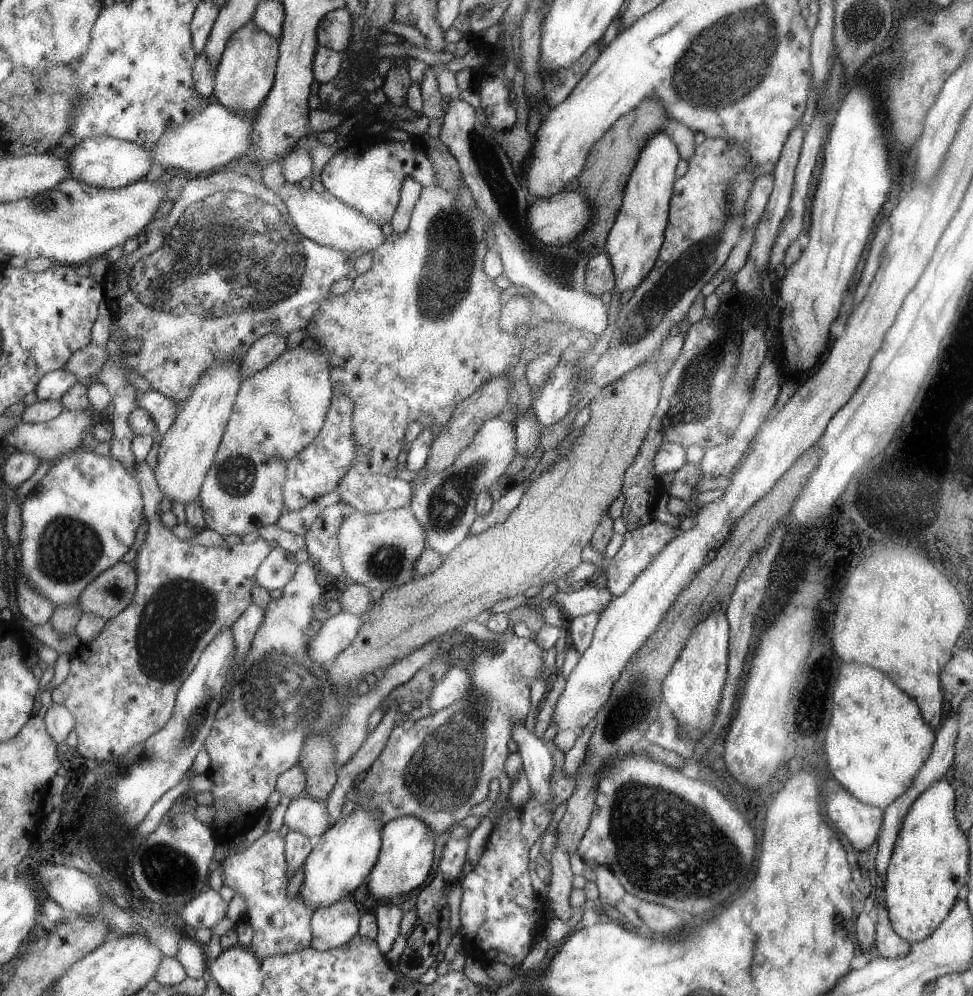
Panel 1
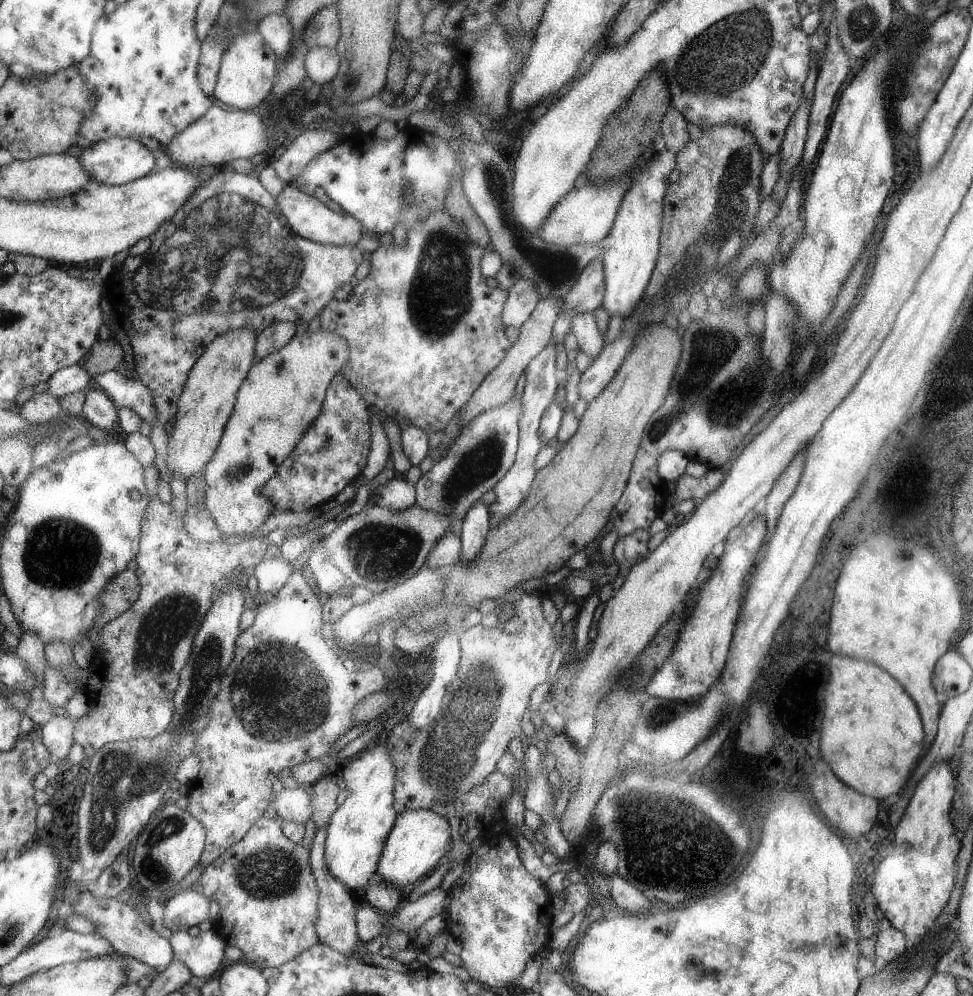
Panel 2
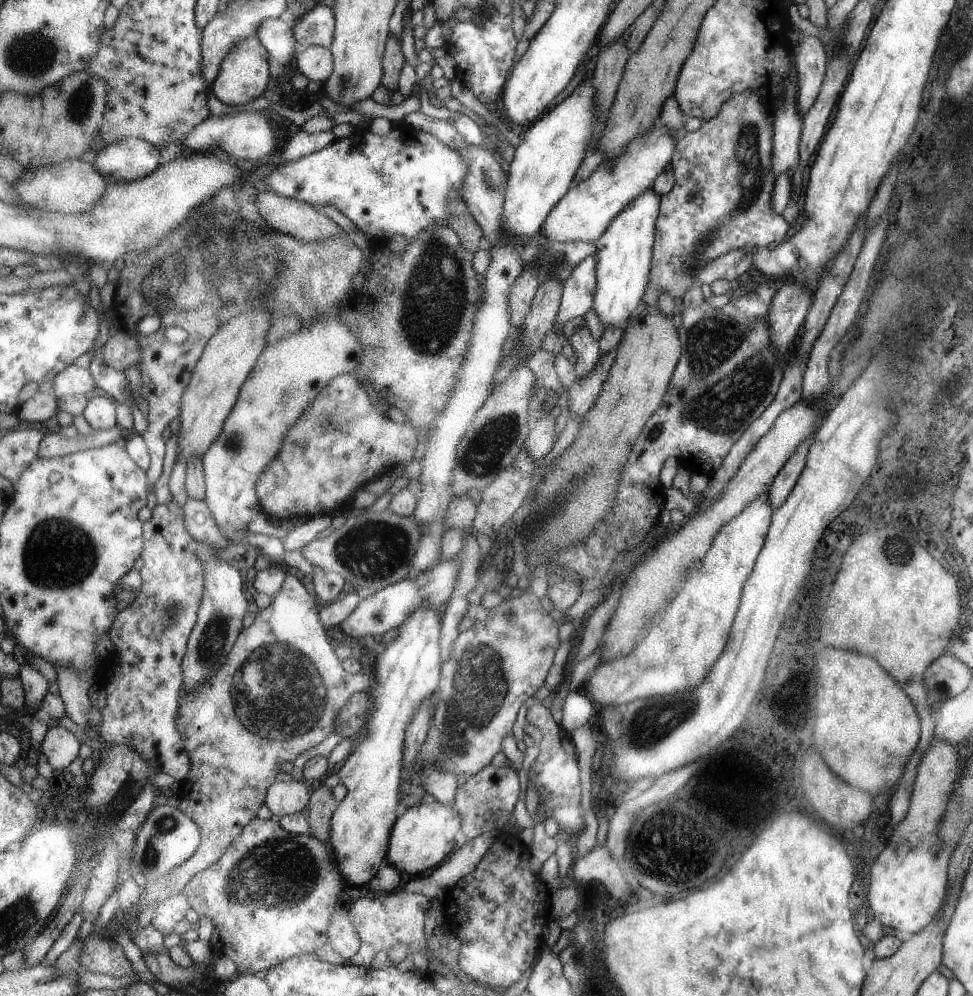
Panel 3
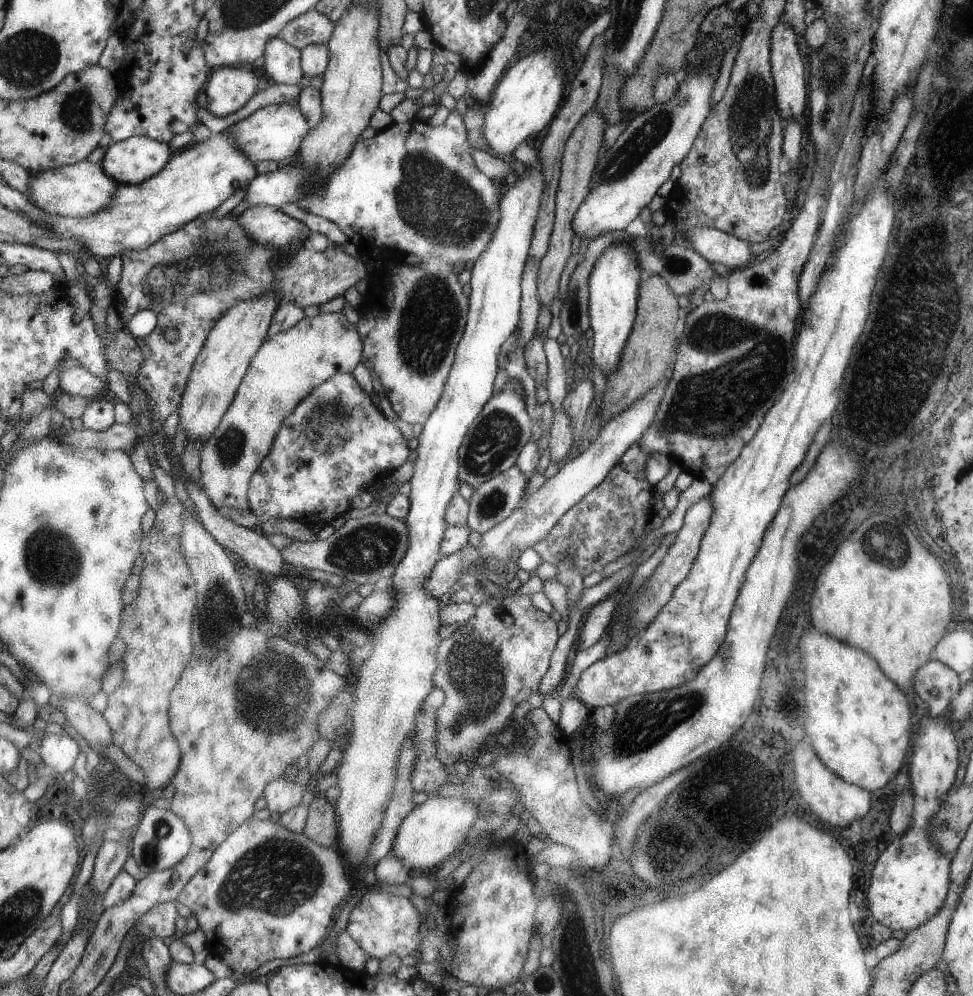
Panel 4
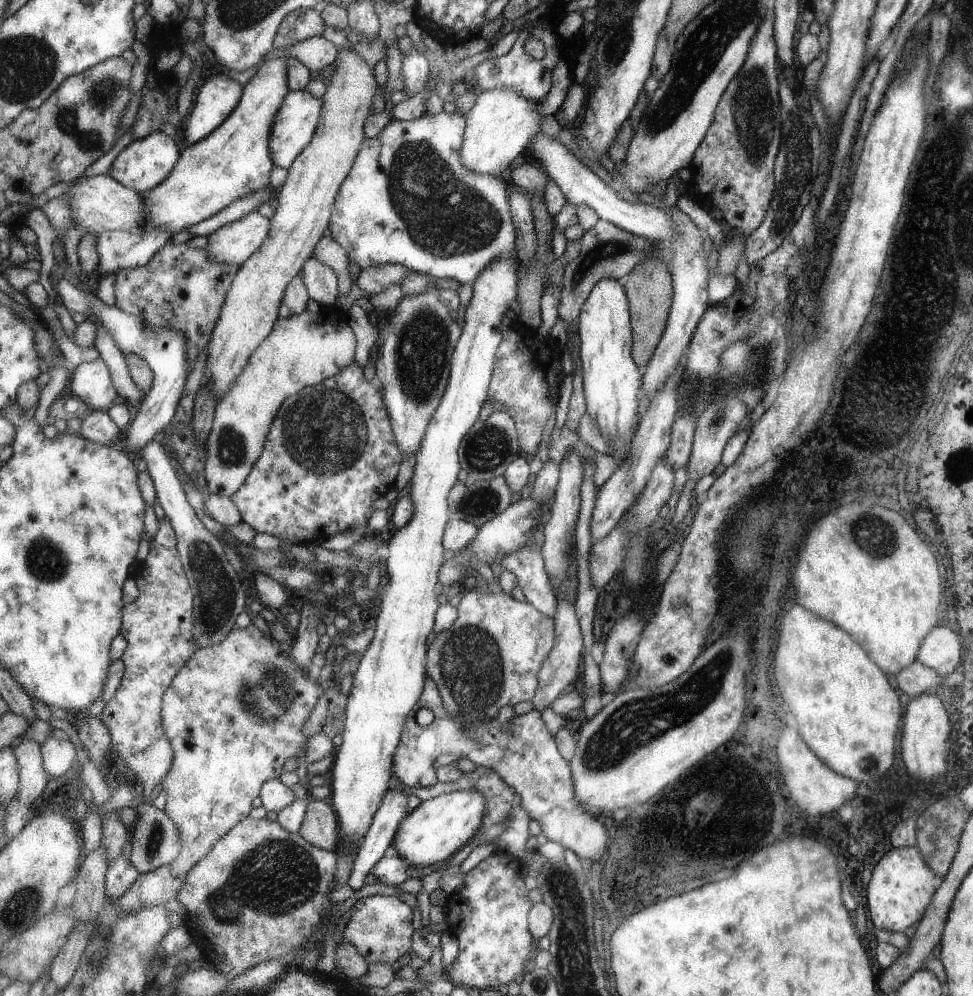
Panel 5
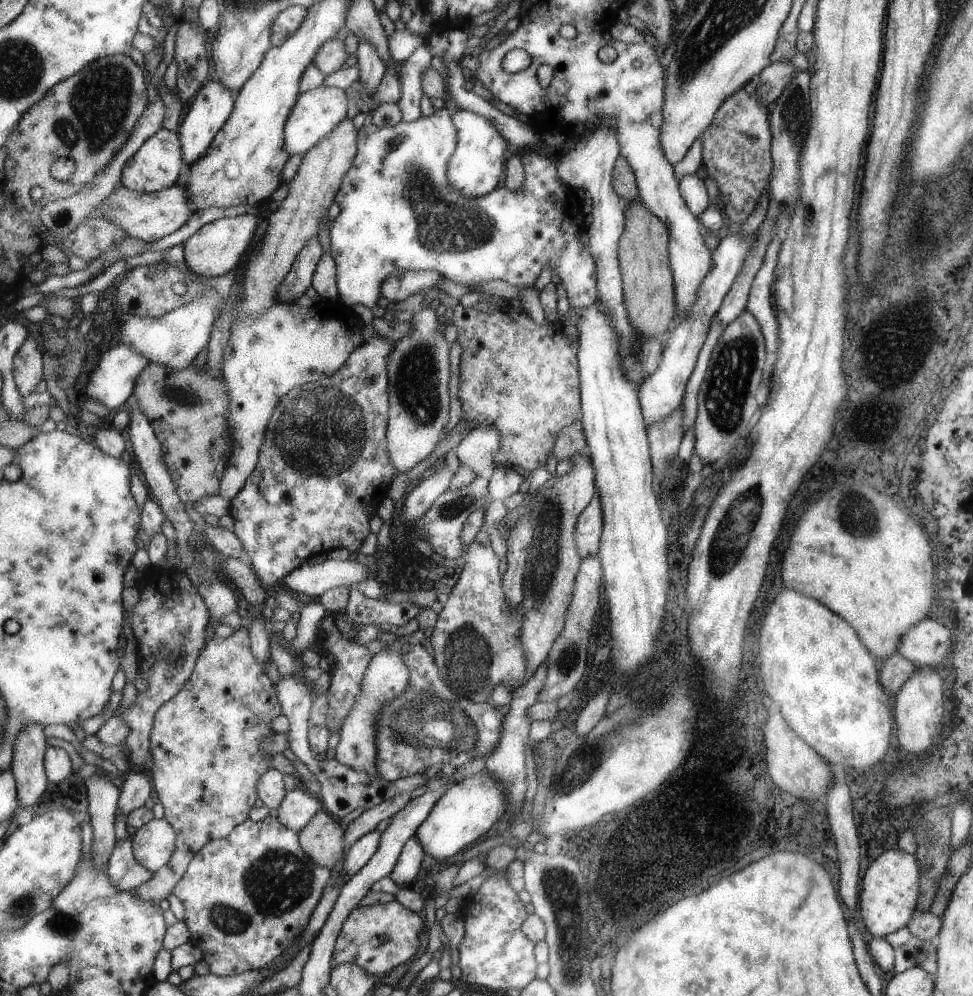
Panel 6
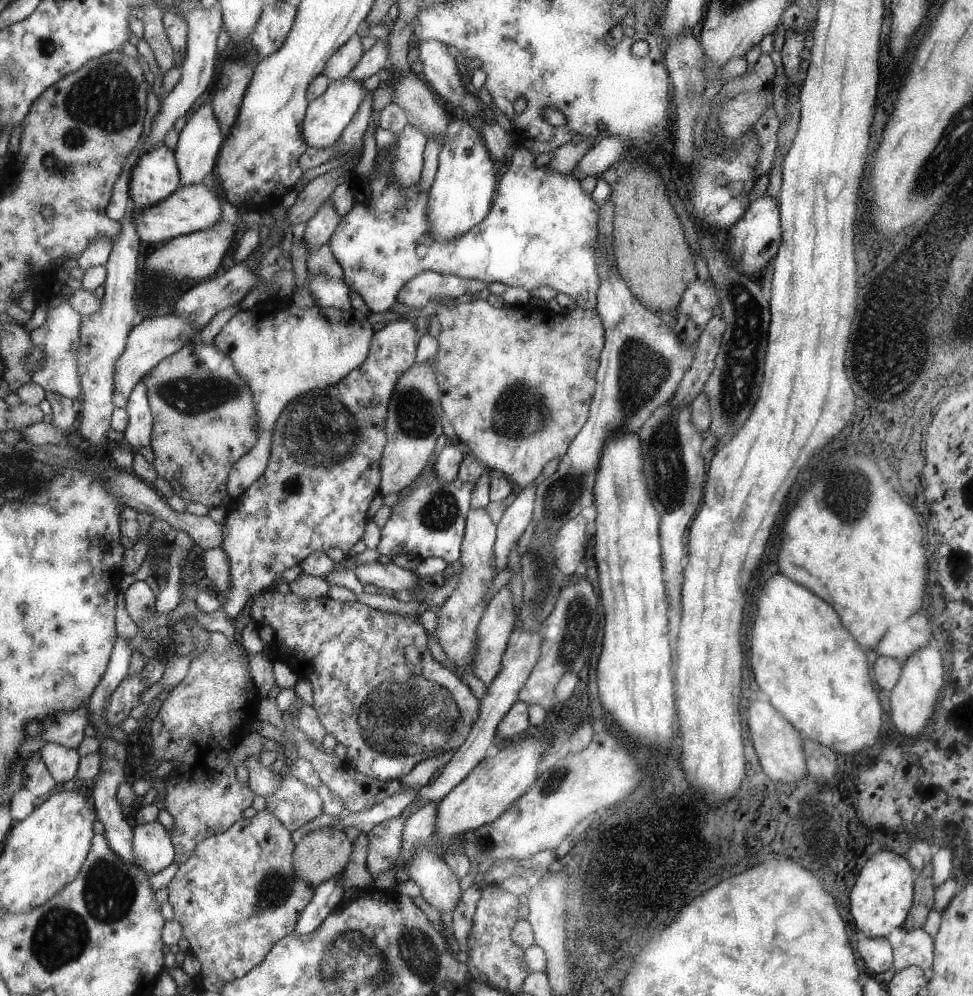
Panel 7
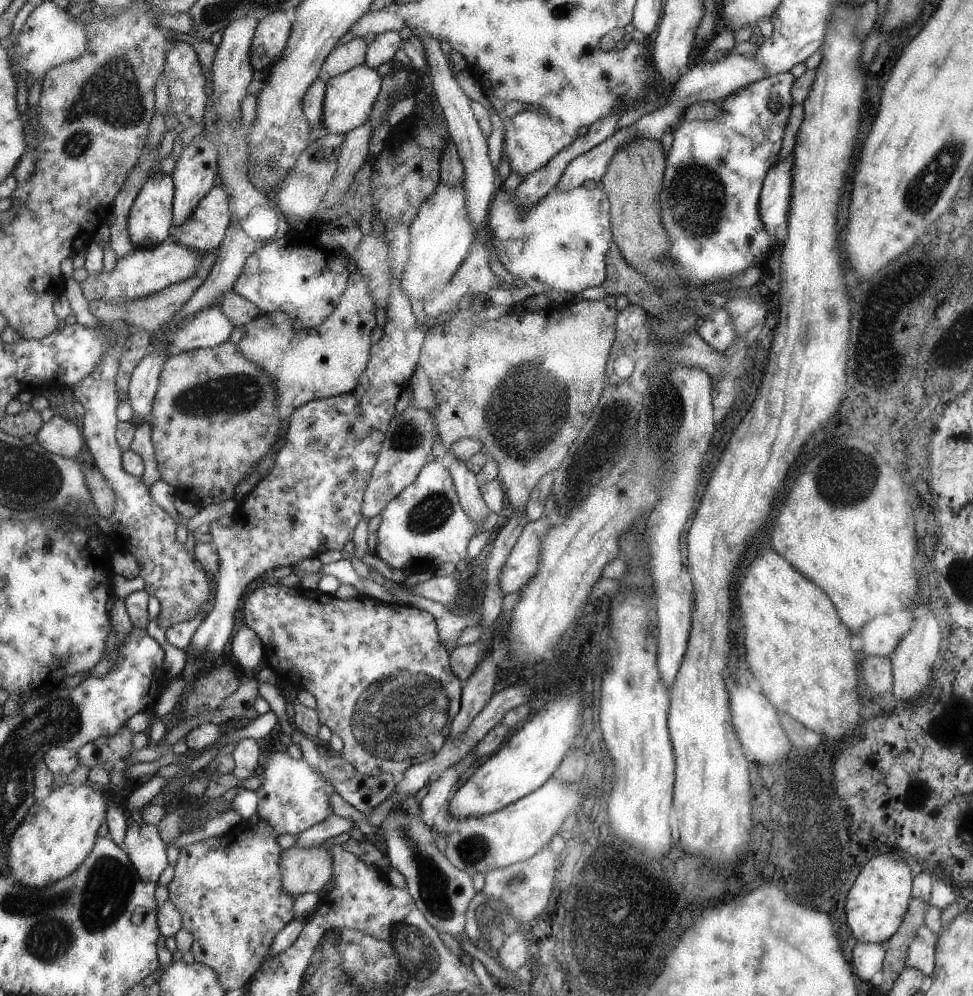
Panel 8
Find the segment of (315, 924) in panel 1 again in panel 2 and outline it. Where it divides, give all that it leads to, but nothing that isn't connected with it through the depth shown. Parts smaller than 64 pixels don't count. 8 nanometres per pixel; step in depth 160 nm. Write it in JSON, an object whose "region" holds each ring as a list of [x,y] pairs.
{"region":[[[325,825],[317,830],[311,847],[312,868],[317,880],[320,897],[320,909],[318,916],[318,933],[320,942],[328,944],[331,948],[352,955],[360,940],[358,931],[357,913],[359,906],[355,901],[353,892],[343,884],[331,871],[326,861],[326,840],[329,826]]]}

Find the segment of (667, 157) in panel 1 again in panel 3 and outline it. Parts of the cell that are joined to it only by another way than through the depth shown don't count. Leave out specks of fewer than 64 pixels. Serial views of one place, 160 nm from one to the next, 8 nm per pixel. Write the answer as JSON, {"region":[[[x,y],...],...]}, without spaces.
{"region":[[[652,187],[651,190],[643,192],[641,198],[615,216],[614,221],[607,228],[606,234],[593,243],[595,246],[596,290],[593,292],[591,310],[596,314],[603,328],[607,328],[609,325],[623,328],[624,322],[629,319],[649,286],[650,264],[653,261],[654,225],[655,220],[658,219],[660,199],[661,197],[655,194]]]}

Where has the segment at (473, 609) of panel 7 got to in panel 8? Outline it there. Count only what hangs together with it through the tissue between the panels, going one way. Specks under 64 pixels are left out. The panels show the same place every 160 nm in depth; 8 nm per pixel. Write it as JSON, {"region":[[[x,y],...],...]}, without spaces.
{"region":[[[450,454],[447,458],[451,458],[448,462],[448,471],[453,477],[458,501],[462,505],[466,515],[474,521],[475,525],[479,525],[486,518],[489,518],[492,512],[481,498],[475,474],[465,466],[463,461],[456,461]]]}

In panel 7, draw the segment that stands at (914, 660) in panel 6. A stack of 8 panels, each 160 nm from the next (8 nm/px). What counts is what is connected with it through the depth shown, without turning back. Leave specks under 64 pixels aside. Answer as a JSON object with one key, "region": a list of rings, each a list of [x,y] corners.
{"region":[[[918,612],[898,624],[891,624],[871,651],[874,656],[885,656],[902,662],[911,652],[925,646],[929,636],[931,624]]]}

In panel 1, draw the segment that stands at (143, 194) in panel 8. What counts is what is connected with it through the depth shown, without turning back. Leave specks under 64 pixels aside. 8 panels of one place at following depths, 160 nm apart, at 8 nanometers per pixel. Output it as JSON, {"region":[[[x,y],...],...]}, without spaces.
{"region":[[[115,137],[85,139],[73,149],[68,160],[74,178],[98,188],[123,188],[133,184],[145,178],[155,162],[153,152],[143,148],[143,145]]]}

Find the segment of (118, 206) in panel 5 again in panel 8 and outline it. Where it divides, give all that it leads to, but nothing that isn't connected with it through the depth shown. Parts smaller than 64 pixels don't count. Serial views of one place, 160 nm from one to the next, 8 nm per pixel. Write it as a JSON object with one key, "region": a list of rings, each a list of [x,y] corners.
{"region":[[[222,181],[219,186],[213,187],[211,192],[203,197],[203,200],[195,208],[189,220],[180,227],[172,227],[170,234],[174,235],[179,243],[197,251],[203,253],[208,253],[209,251],[216,252],[226,238],[226,232],[232,223],[233,213],[230,206],[230,190]]]}

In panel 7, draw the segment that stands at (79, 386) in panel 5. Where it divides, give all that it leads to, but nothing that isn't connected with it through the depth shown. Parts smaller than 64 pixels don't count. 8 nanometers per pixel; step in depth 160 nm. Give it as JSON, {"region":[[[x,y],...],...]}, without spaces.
{"region":[[[158,313],[138,322],[131,332],[127,342],[127,348],[119,360],[117,360],[117,370],[115,370],[115,405],[119,408],[127,408],[131,394],[135,386],[150,373],[157,364],[179,352],[181,348],[193,345],[199,339],[199,333],[203,328],[199,328],[193,320],[187,316],[177,316],[172,313]]]}

